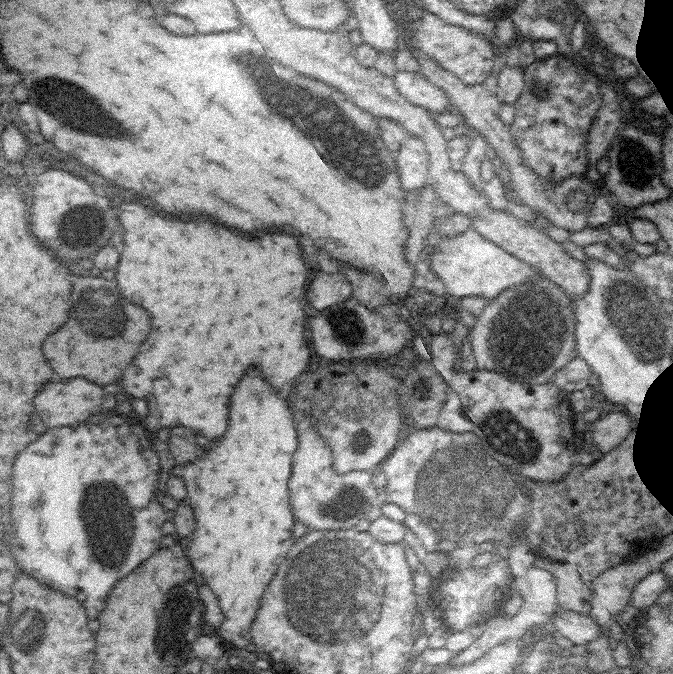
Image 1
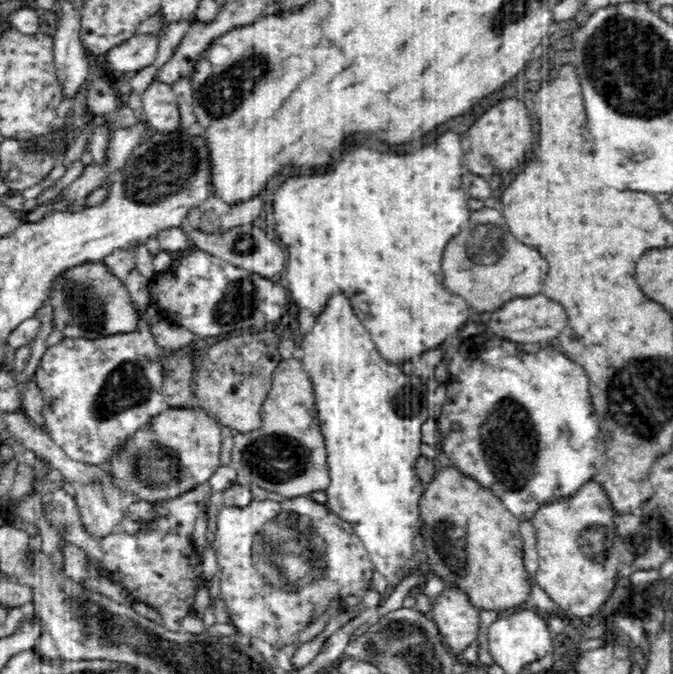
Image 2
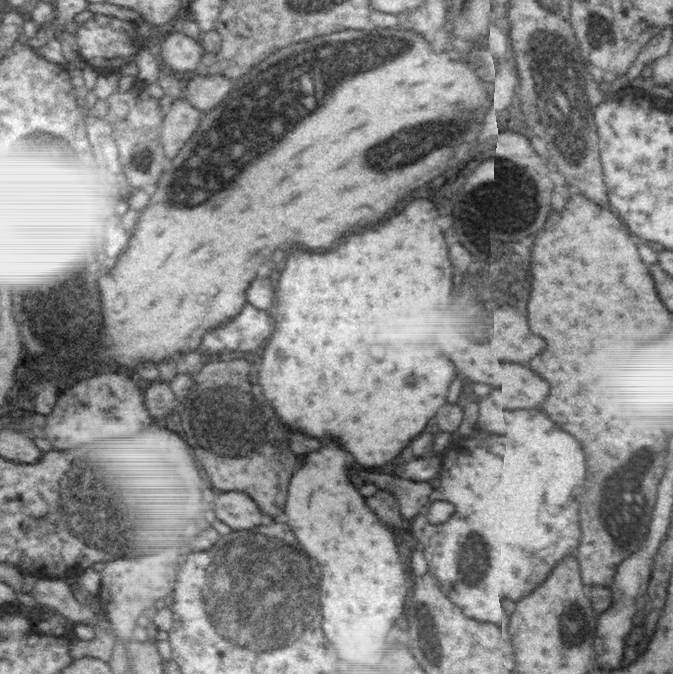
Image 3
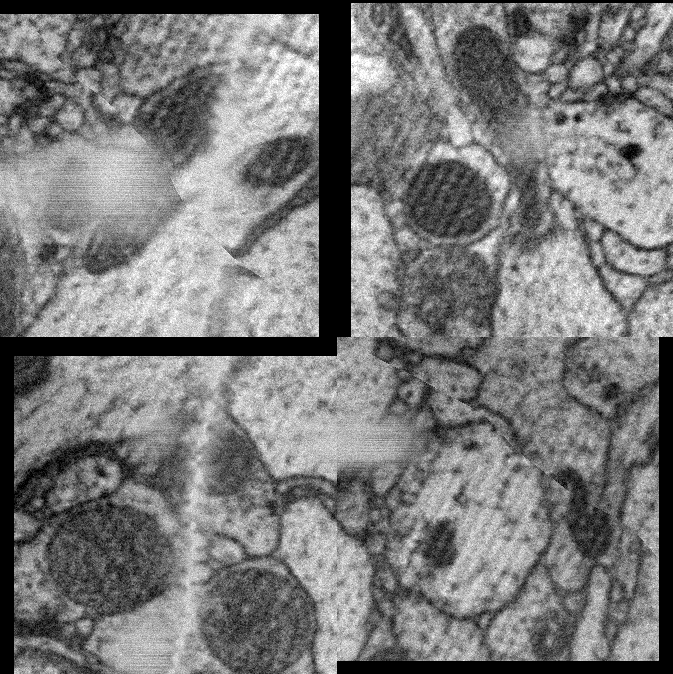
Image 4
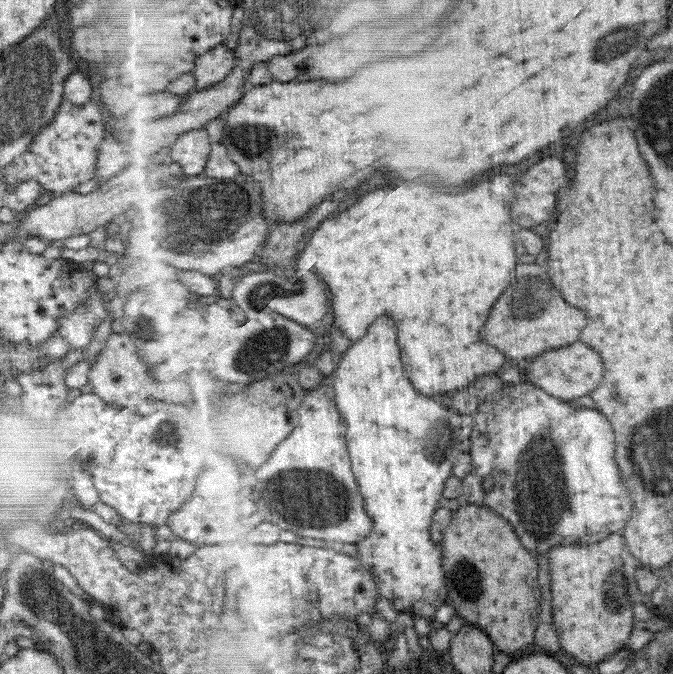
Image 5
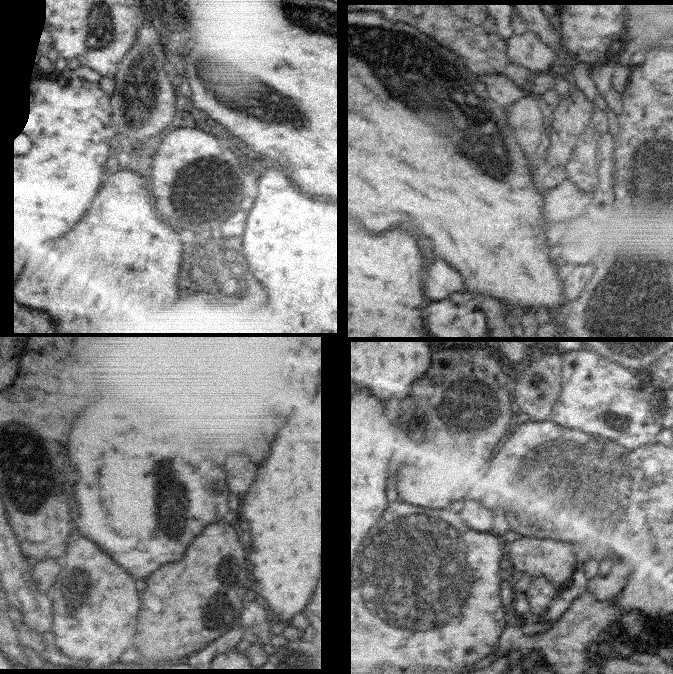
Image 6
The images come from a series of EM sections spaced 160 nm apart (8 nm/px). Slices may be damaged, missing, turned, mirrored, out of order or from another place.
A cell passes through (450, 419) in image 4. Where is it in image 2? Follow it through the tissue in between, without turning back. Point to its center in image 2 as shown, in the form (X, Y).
(538, 320)

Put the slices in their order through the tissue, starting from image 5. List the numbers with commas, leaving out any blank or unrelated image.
5, 2, 1, 6, 3, 4

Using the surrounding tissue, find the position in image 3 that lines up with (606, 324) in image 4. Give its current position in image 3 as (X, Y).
(647, 335)

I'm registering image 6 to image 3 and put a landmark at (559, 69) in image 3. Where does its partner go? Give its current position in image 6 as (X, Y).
(147, 63)

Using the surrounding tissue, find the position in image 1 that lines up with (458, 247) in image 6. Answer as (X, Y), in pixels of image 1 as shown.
(340, 255)

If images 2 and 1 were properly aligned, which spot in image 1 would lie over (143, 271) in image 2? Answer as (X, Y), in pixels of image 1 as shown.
(457, 319)

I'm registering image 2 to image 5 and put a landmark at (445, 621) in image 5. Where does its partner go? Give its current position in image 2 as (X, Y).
(429, 570)

